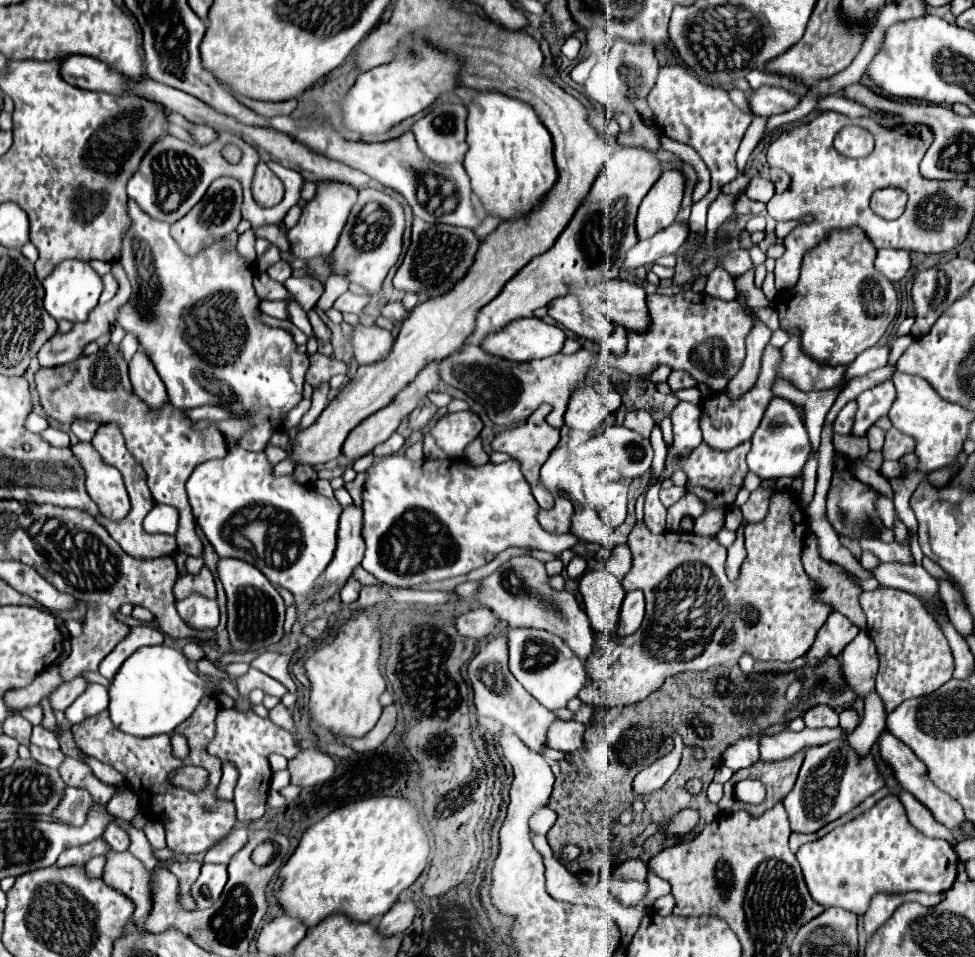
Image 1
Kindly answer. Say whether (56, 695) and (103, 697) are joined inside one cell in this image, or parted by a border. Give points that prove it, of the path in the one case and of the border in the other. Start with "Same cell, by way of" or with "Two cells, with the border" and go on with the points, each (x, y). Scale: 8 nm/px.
Two cells, with the border (64, 712), (83, 692), (86, 692), (90, 684)

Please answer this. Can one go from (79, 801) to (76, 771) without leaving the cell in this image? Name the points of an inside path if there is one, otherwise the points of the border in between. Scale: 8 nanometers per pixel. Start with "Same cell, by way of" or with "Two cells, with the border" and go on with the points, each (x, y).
Two cells, with the border (66, 787), (77, 787), (82, 789), (82, 791), (87, 791), (90, 794), (90, 799), (93, 799), (95, 802)

